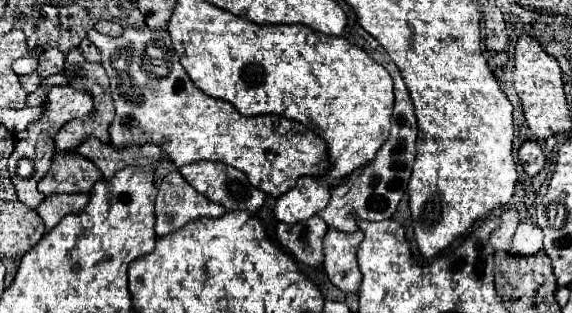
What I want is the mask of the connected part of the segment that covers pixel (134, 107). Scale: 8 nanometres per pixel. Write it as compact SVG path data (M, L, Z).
M126 27L120 37L112 39L92 29L88 33L88 39L100 49L102 67L110 77L110 89L116 107L116 117L110 125L110 143L114 147L122 149L132 145L156 143L172 159L176 169L200 159L226 163L244 171L254 187L262 189L266 195L272 197L280 197L282 193L292 189L294 181L302 175L324 175L326 171L324 167L328 165L324 153L326 147L318 135L314 135L302 123L288 121L286 117L280 115L244 117L228 101L218 101L196 89L188 73L182 69L176 51L172 49L168 31L150 31L150 29L136 31L132 27Z

